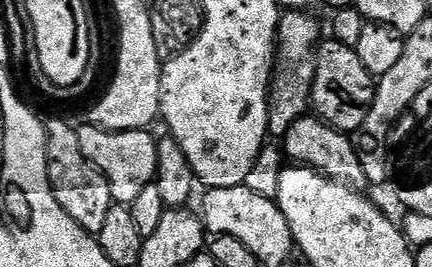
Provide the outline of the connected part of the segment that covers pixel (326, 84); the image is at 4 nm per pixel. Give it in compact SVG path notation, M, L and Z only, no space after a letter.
M335 39L321 40L316 50L316 74L312 84L310 109L321 121L332 125L341 133L355 134L366 123L366 115L374 103L377 78L373 77L355 49L338 43Z

